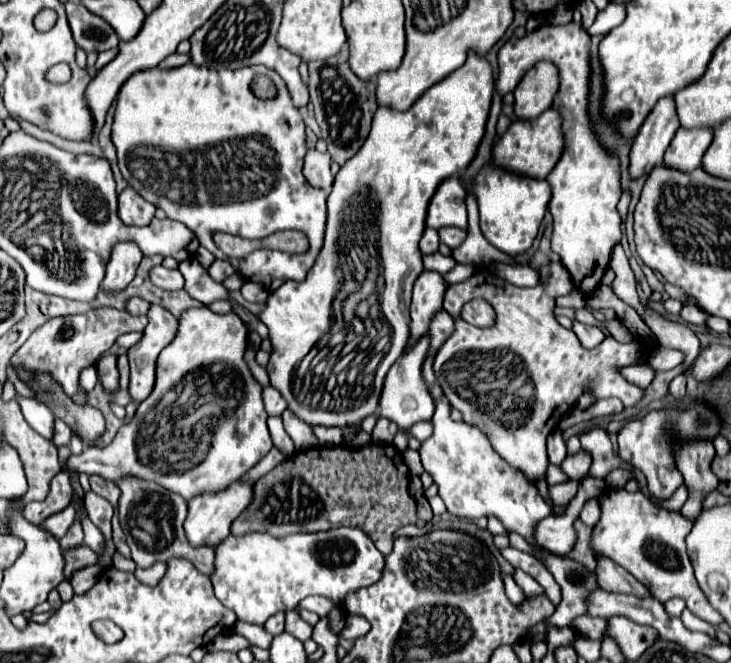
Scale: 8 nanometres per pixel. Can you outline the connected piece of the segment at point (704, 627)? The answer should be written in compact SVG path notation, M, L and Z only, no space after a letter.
M685 609L685 611L683 611L681 619L683 619L683 623L685 623L685 627L687 627L687 629L691 629L691 631L701 631L701 633L707 633L709 637L715 637L715 627L713 627L711 623L707 623L707 621L703 621L703 619L695 617L689 609Z

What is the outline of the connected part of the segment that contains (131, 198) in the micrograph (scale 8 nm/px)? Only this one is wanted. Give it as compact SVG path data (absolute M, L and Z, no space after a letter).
M125 187L119 195L119 219L125 225L149 225L155 215L155 207L145 201L133 187Z

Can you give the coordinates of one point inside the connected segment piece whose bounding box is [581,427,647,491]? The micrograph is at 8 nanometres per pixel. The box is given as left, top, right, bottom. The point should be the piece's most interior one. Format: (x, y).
(597, 442)

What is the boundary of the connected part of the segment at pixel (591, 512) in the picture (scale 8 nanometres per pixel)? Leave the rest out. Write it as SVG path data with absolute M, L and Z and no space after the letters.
M597 497L585 501L585 505L583 505L581 513L579 513L579 519L581 519L583 523L589 525L589 527L595 525L595 523L599 521L599 505L597 505Z

